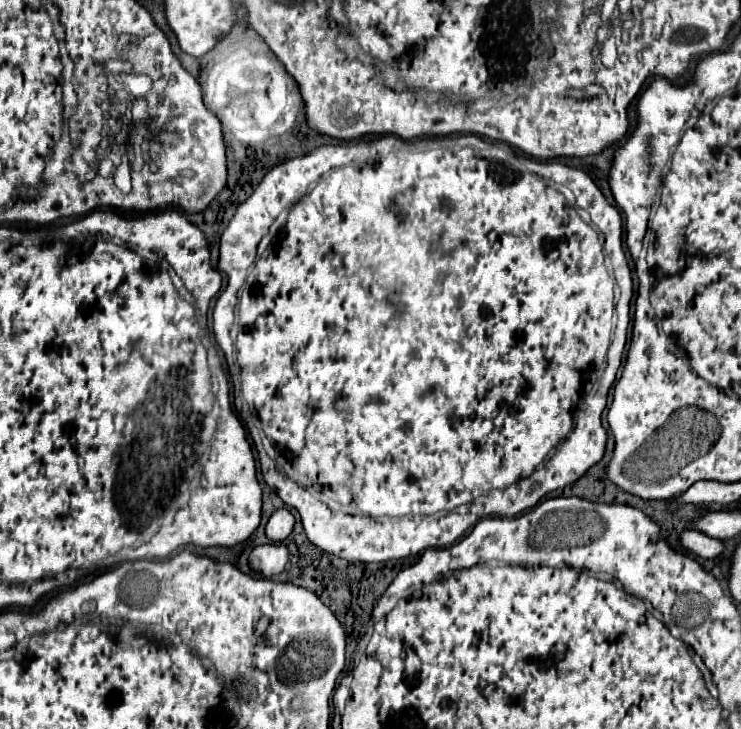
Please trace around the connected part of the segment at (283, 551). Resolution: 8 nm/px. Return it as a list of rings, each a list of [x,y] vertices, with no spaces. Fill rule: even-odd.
[[[268,543],[254,547],[250,553],[250,567],[260,571],[264,577],[280,575],[288,563],[288,547],[284,543]]]

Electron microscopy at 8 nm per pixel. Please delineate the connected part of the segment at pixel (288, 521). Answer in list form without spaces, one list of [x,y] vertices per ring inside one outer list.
[[[278,509],[272,513],[268,525],[266,525],[266,535],[270,541],[284,541],[294,527],[294,515],[288,509]]]

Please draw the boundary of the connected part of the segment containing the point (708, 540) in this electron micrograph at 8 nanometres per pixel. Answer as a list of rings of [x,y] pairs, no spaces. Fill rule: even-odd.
[[[684,531],[680,535],[680,543],[686,551],[690,551],[698,557],[704,557],[704,559],[714,559],[724,551],[724,543],[720,539],[708,537],[700,531]]]

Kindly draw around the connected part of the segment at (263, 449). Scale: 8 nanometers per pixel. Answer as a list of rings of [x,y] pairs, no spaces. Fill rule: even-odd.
[[[468,134],[468,135],[460,135],[460,136],[462,136],[462,137],[457,137],[457,138],[450,138],[450,137],[446,137],[446,136],[436,136],[436,137],[426,137],[426,138],[423,138],[423,137],[421,137],[421,138],[418,138],[418,139],[413,139],[413,140],[408,140],[408,141],[403,141],[403,140],[402,140],[402,139],[401,139],[401,138],[399,138],[399,137],[397,137],[397,136],[395,136],[395,135],[385,135],[385,136],[384,136],[384,137],[382,137],[382,135],[381,135],[381,136],[379,136],[379,138],[378,138],[378,139],[377,139],[377,137],[371,137],[371,138],[366,138],[366,139],[361,139],[361,140],[359,140],[359,141],[357,141],[357,140],[354,140],[354,141],[348,141],[348,142],[345,142],[345,143],[334,143],[334,144],[329,144],[329,145],[322,145],[322,147],[316,147],[316,149],[312,149],[312,151],[310,151],[310,153],[308,153],[308,155],[304,155],[304,157],[294,157],[294,159],[288,159],[288,161],[284,161],[284,163],[278,163],[278,165],[274,165],[274,167],[272,167],[272,171],[268,171],[268,175],[266,175],[266,177],[264,177],[264,179],[262,179],[262,183],[260,183],[260,185],[258,185],[258,187],[256,187],[256,189],[254,189],[254,193],[252,193],[252,195],[250,195],[250,197],[248,197],[248,199],[246,199],[246,201],[244,201],[244,203],[242,203],[242,205],[240,205],[240,207],[238,207],[238,209],[236,209],[236,213],[234,213],[234,217],[232,217],[232,219],[230,219],[230,223],[228,223],[228,227],[226,227],[226,229],[224,229],[224,233],[222,233],[222,237],[220,237],[220,263],[218,263],[218,267],[220,267],[220,271],[224,271],[224,273],[226,273],[226,277],[228,277],[228,285],[226,285],[226,289],[224,289],[224,291],[222,291],[222,293],[220,293],[220,297],[218,297],[218,301],[216,301],[216,307],[214,307],[214,313],[212,313],[212,317],[214,317],[214,335],[216,335],[216,343],[218,343],[218,345],[220,345],[220,349],[222,349],[222,351],[224,351],[224,355],[226,355],[226,359],[228,359],[228,367],[230,367],[230,371],[232,371],[232,373],[236,373],[236,365],[238,365],[238,369],[240,369],[240,373],[238,373],[238,389],[236,389],[236,387],[234,387],[234,397],[236,397],[236,409],[238,409],[238,413],[242,413],[242,417],[244,417],[244,420],[243,420],[243,421],[244,421],[244,424],[245,424],[245,426],[246,426],[246,428],[247,428],[247,431],[248,431],[248,433],[249,433],[249,435],[250,435],[250,437],[251,437],[251,439],[252,439],[252,441],[253,441],[253,445],[254,445],[254,446],[255,446],[255,449],[256,449],[256,451],[257,451],[257,454],[258,454],[258,460],[259,460],[259,463],[260,463],[260,470],[261,470],[261,473],[262,473],[262,476],[263,476],[263,479],[264,479],[264,481],[266,481],[266,483],[268,483],[268,485],[270,485],[270,487],[272,487],[272,489],[274,489],[274,491],[276,491],[276,495],[278,495],[278,497],[280,497],[280,499],[282,499],[282,501],[284,501],[284,503],[286,503],[286,505],[290,505],[290,507],[294,507],[294,509],[296,509],[296,511],[298,511],[298,513],[300,513],[300,517],[302,517],[302,525],[304,525],[304,531],[306,531],[306,535],[308,535],[308,539],[310,539],[310,541],[312,541],[312,543],[314,543],[314,545],[316,545],[316,547],[318,547],[318,549],[322,549],[322,551],[326,551],[326,553],[332,553],[332,555],[336,555],[336,557],[342,557],[342,559],[348,559],[348,561],[362,561],[362,563],[378,563],[378,561],[388,561],[388,559],[404,559],[404,557],[410,557],[410,555],[416,555],[416,553],[420,553],[420,551],[424,551],[424,549],[432,549],[432,547],[450,547],[450,545],[452,545],[452,543],[456,543],[456,541],[458,541],[458,539],[460,539],[460,537],[462,537],[462,535],[464,535],[464,533],[466,533],[466,531],[468,531],[468,529],[470,529],[470,527],[474,527],[474,525],[476,525],[476,523],[478,523],[478,521],[480,521],[480,519],[484,519],[484,517],[488,517],[488,515],[490,515],[490,517],[494,517],[494,515],[498,515],[498,517],[516,517],[516,515],[518,515],[518,513],[522,513],[522,511],[526,511],[526,509],[532,509],[532,507],[534,507],[534,505],[536,505],[536,503],[538,503],[538,501],[540,501],[540,499],[542,499],[542,497],[544,497],[544,495],[546,495],[546,493],[550,493],[550,491],[554,491],[554,489],[562,489],[562,487],[566,487],[566,485],[570,485],[570,483],[574,483],[574,481],[578,481],[578,479],[580,479],[580,477],[582,477],[582,475],[584,475],[584,473],[586,473],[586,471],[588,471],[588,469],[590,469],[590,467],[592,467],[592,465],[596,465],[596,463],[598,463],[598,461],[600,461],[600,459],[602,459],[602,457],[604,457],[604,449],[606,449],[606,441],[608,441],[608,433],[606,433],[606,429],[604,429],[604,427],[602,427],[602,419],[600,419],[600,417],[602,417],[602,411],[604,411],[604,407],[606,407],[606,399],[608,399],[608,391],[610,391],[610,385],[612,385],[612,383],[614,383],[614,379],[616,379],[616,371],[618,371],[618,367],[620,367],[620,361],[622,361],[622,356],[623,356],[623,352],[624,352],[624,345],[626,345],[626,331],[628,331],[628,326],[629,326],[629,323],[630,323],[630,315],[628,315],[628,311],[630,311],[630,300],[631,300],[631,298],[632,298],[632,273],[631,273],[631,269],[630,269],[630,267],[628,267],[628,261],[626,261],[626,255],[624,255],[624,249],[622,249],[622,219],[620,219],[620,213],[618,213],[618,211],[616,211],[616,207],[612,207],[612,205],[610,205],[610,203],[608,203],[608,201],[606,201],[606,199],[604,199],[604,195],[602,195],[602,193],[600,193],[600,189],[598,189],[598,187],[596,187],[596,185],[594,185],[594,181],[592,181],[592,179],[590,179],[590,177],[588,177],[588,175],[586,175],[586,173],[584,173],[584,171],[578,171],[578,169],[577,169],[577,168],[575,168],[575,167],[569,167],[569,166],[567,166],[567,165],[564,165],[564,164],[562,164],[562,163],[560,163],[560,162],[556,162],[556,161],[555,161],[555,160],[551,160],[551,161],[544,161],[544,162],[542,162],[542,161],[540,161],[540,160],[537,160],[537,159],[534,159],[534,158],[533,158],[533,157],[531,157],[531,156],[526,156],[526,155],[524,155],[524,154],[520,154],[520,153],[517,153],[517,152],[515,152],[515,153],[514,153],[514,151],[512,151],[512,149],[511,149],[511,147],[510,147],[510,146],[509,146],[509,145],[506,145],[506,144],[505,144],[505,143],[501,143],[501,142],[496,142],[496,143],[494,143],[494,142],[488,142],[488,141],[486,141],[486,140],[484,140],[484,139],[483,139],[483,138],[482,138],[482,137],[480,137],[480,136],[478,136],[478,135],[472,135],[472,134]],[[424,175],[430,175],[430,183],[426,183],[426,179],[424,179]],[[598,383],[599,383],[599,386],[598,386],[598,388],[597,388],[597,390],[596,390],[596,392],[595,392],[595,393],[594,393],[594,394],[593,394],[593,395],[592,395],[592,394],[588,394],[588,396],[586,396],[586,398],[584,398],[584,406],[583,406],[583,408],[581,408],[581,409],[579,409],[579,410],[578,410],[578,411],[576,411],[576,412],[575,412],[575,417],[574,417],[574,409],[576,409],[576,403],[578,403],[578,399],[582,399],[582,397],[585,397],[585,395],[586,395],[586,394],[587,394],[587,393],[588,393],[588,392],[589,392],[589,391],[590,391],[590,390],[591,390],[591,389],[592,389],[592,388],[593,388],[593,387],[594,387],[594,386],[595,386],[595,384],[598,384]],[[552,435],[556,435],[556,441],[554,441],[554,445],[532,445],[532,443],[536,443],[536,439],[544,439],[544,443],[548,443],[548,439],[552,439]]]

